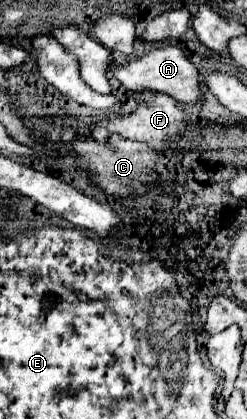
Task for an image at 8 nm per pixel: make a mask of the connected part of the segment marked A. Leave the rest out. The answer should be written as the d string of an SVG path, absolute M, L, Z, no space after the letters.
M161 44L155 50L143 54L141 58L127 60L123 64L113 62L111 74L127 88L133 90L135 96L139 98L141 92L151 90L151 92L165 92L171 98L179 102L201 102L201 92L199 92L199 72L197 68L189 62L189 58L183 54L181 48L171 46L171 44Z

